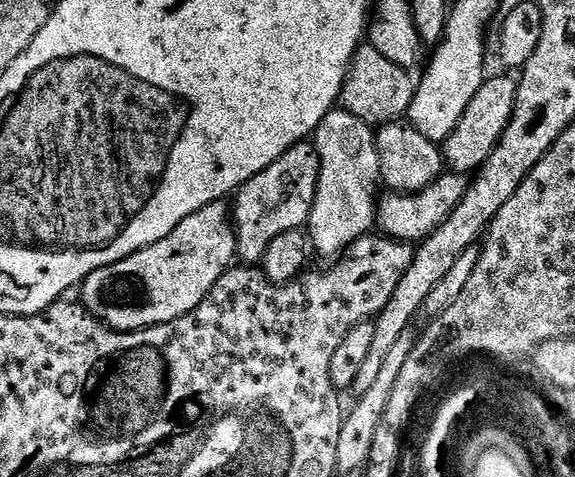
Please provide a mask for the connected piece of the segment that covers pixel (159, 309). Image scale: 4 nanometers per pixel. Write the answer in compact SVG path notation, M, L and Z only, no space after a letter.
M223 202L206 205L190 213L190 217L186 217L171 233L162 237L162 241L135 251L122 261L114 261L91 271L79 288L84 310L112 331L141 331L144 327L157 327L159 323L173 323L178 317L193 311L237 258L236 238L230 228L230 211L224 206Z

